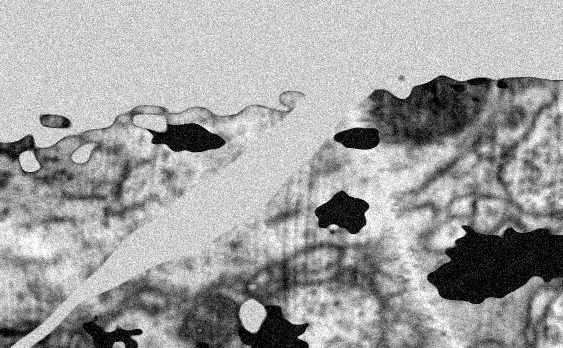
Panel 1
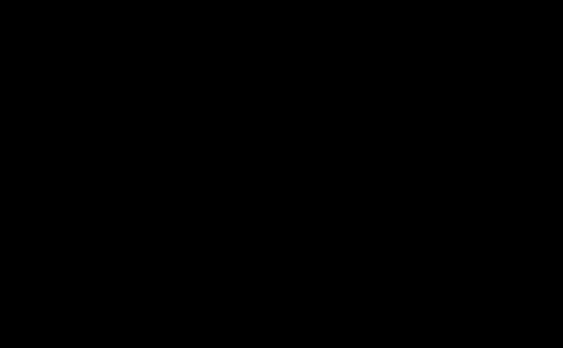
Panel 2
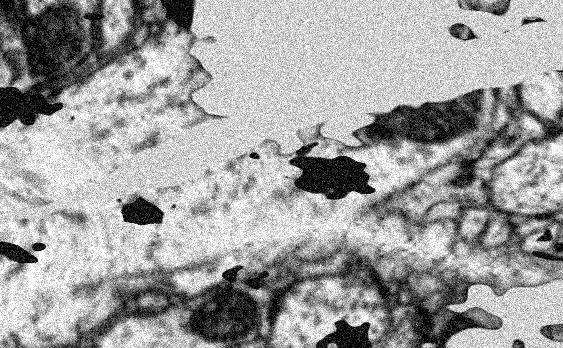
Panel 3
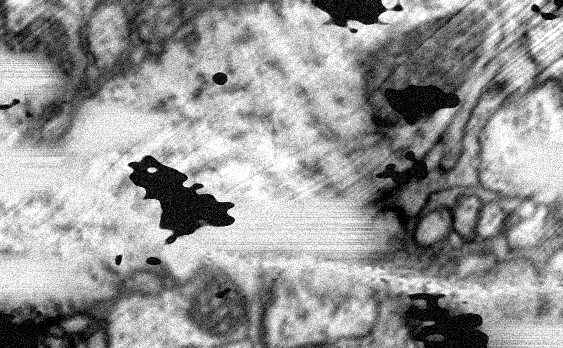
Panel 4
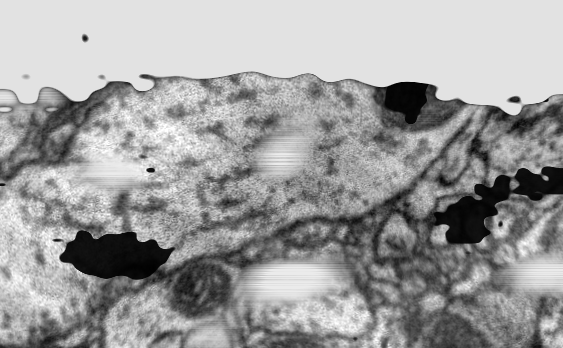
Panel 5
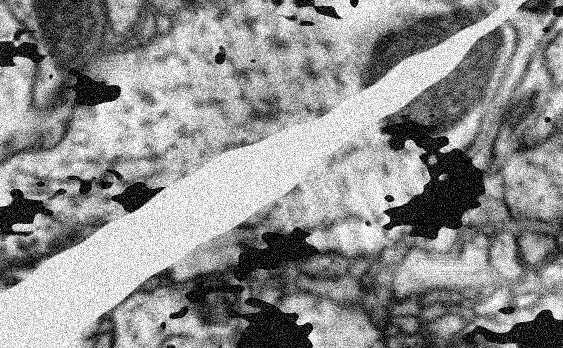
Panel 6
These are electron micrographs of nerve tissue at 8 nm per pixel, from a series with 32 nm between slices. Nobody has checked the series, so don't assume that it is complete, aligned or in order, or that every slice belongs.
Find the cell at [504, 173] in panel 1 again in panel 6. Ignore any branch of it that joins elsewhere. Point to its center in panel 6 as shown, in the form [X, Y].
[540, 185]

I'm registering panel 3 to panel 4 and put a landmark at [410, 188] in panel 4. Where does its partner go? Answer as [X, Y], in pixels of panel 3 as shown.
[413, 197]

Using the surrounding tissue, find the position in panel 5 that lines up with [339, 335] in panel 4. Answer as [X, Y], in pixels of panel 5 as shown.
[332, 332]

